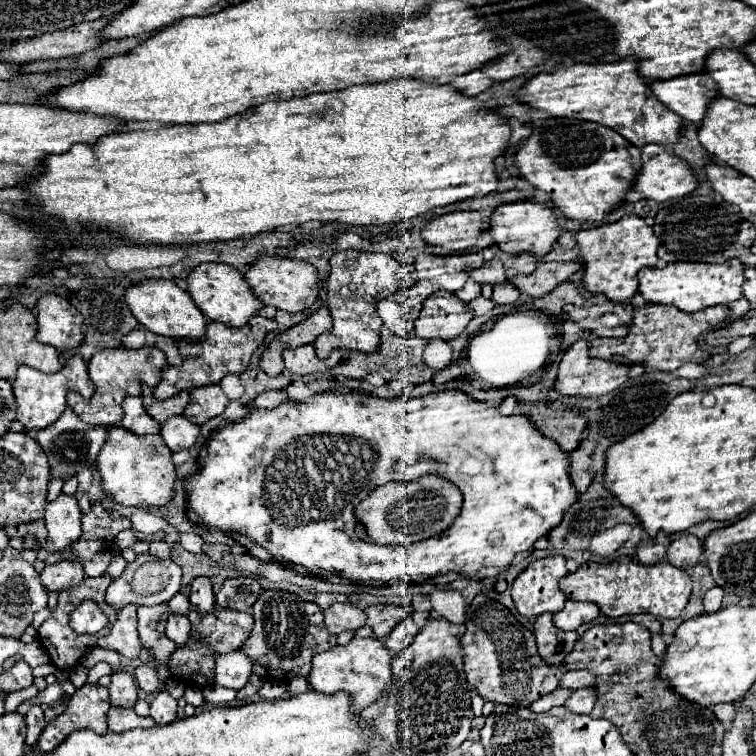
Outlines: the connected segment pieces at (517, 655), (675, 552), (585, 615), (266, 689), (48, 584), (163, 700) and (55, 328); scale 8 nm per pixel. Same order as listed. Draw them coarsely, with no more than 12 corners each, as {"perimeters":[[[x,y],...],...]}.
{"perimeters":[[[478,594],[462,636],[470,688],[528,706],[560,686],[534,634]],[[686,532],[672,540],[666,558],[688,568],[702,560],[702,542]],[[566,600],[564,610],[554,614],[562,630],[600,616],[596,604]],[[266,682],[260,692],[264,700],[276,700],[286,694],[284,684]],[[60,560],[40,572],[46,590],[64,590],[84,578],[78,560]],[[160,690],[150,704],[158,724],[176,720],[176,700]],[[58,294],[36,302],[36,340],[58,350],[84,340],[84,318]]]}

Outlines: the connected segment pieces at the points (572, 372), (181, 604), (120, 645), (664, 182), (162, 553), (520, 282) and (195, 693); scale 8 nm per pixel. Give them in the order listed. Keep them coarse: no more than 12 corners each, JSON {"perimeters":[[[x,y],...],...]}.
{"perimeters":[[[590,340],[564,352],[556,390],[598,398],[628,380],[630,366],[592,358]],[[178,594],[168,602],[172,614],[186,614],[188,596]],[[134,604],[118,612],[96,646],[136,658],[142,648]],[[646,144],[632,190],[664,202],[696,188],[690,166]],[[164,540],[150,542],[150,552],[170,558],[170,546]],[[540,262],[512,276],[520,292],[538,298],[580,268],[580,262]],[[186,688],[184,698],[196,708],[204,704],[200,688]]]}

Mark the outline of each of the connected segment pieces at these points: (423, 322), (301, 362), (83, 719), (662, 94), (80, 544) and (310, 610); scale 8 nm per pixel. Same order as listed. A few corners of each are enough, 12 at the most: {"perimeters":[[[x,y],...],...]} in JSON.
{"perimeters":[[[436,300],[424,302],[416,334],[426,340],[456,338],[474,312],[454,304],[452,312]],[[312,344],[286,348],[286,368],[304,376],[330,370],[340,362],[342,352],[332,350],[320,360]],[[78,688],[68,710],[50,720],[38,748],[52,752],[72,730],[106,734],[110,692]],[[704,72],[648,86],[662,104],[694,124],[718,96]],[[94,502],[82,514],[82,536],[70,546],[88,560],[110,550],[116,534],[130,526]],[[264,590],[240,648],[266,680],[336,646],[318,604]]]}

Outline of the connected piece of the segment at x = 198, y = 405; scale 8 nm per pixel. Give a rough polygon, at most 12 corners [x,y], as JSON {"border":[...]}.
{"border":[[220,384],[192,388],[184,416],[196,424],[222,414]]}

